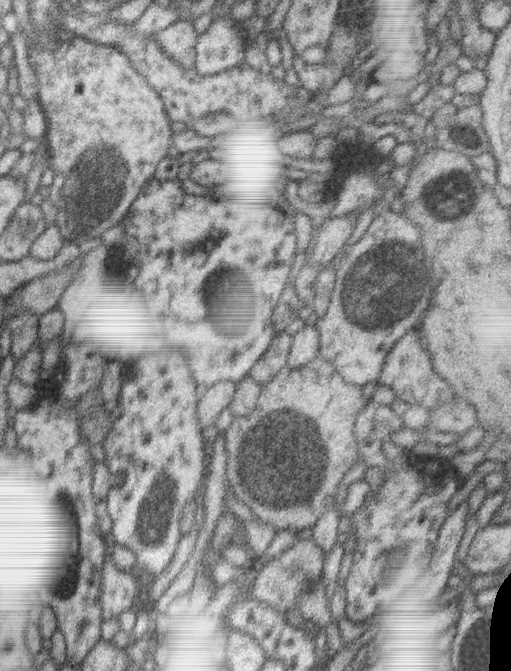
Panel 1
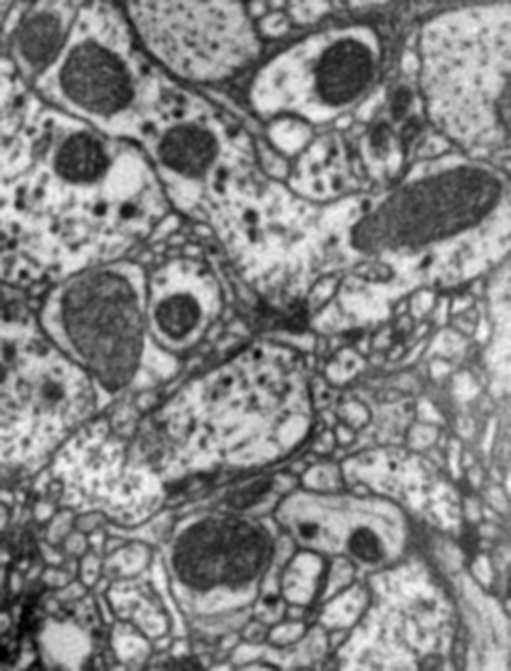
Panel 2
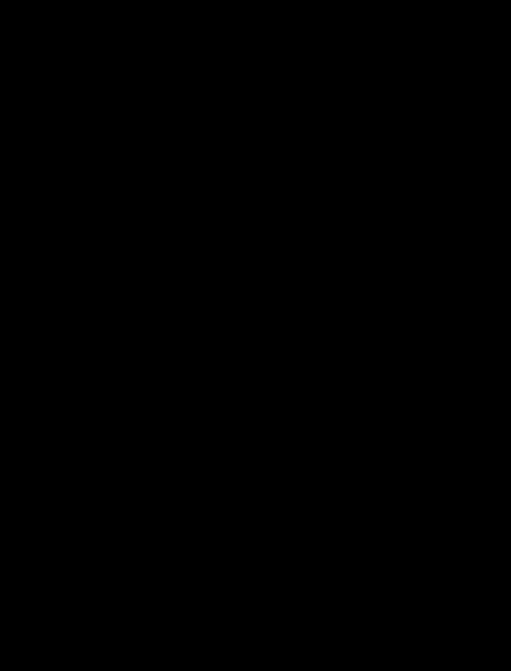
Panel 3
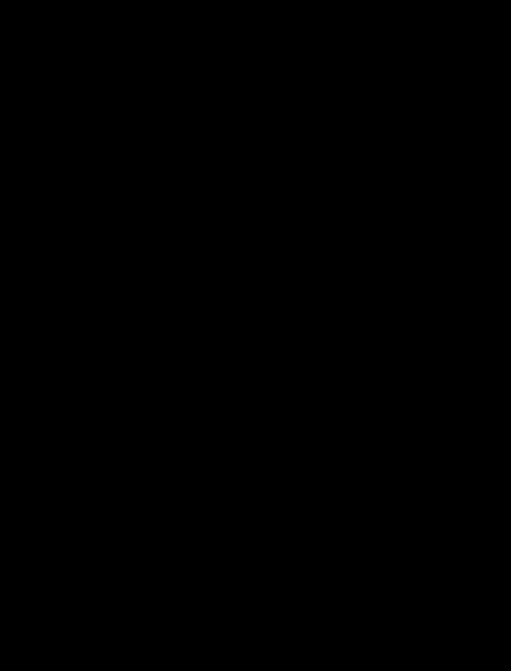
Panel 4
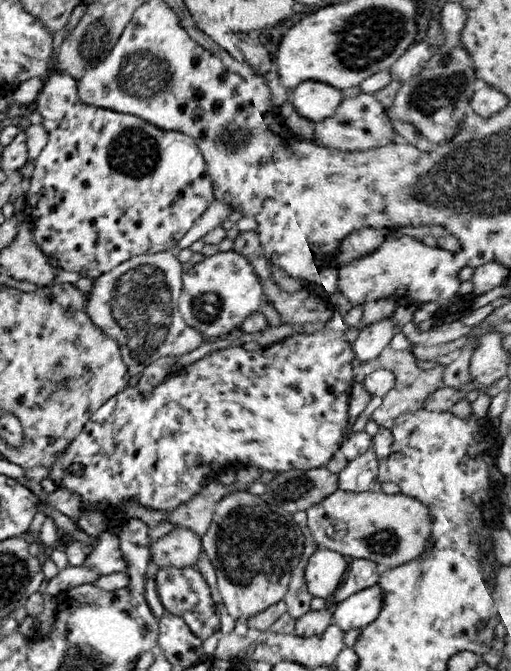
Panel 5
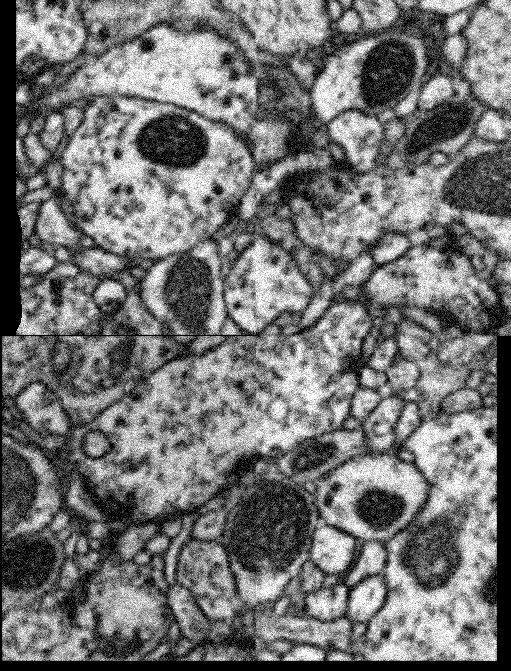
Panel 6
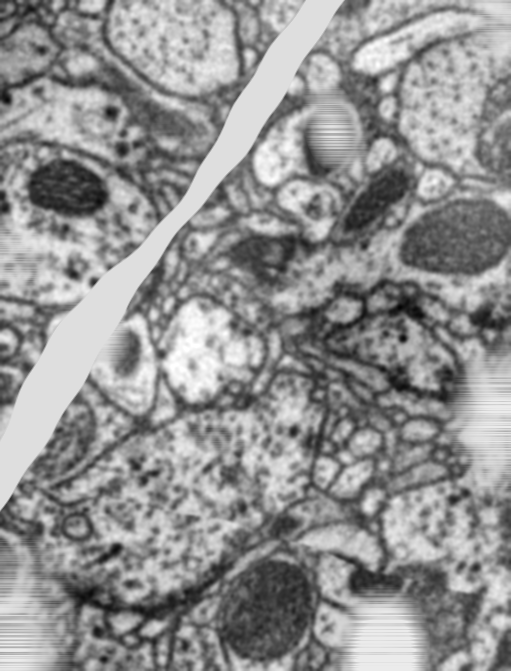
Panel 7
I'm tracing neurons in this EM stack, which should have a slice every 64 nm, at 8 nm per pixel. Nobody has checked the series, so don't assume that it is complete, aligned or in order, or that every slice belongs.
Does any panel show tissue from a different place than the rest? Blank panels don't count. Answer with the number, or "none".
1

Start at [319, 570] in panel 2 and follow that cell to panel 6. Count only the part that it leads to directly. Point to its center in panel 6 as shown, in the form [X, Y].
[332, 551]

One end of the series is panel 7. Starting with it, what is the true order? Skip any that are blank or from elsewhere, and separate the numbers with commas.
7, 6, 5, 2

